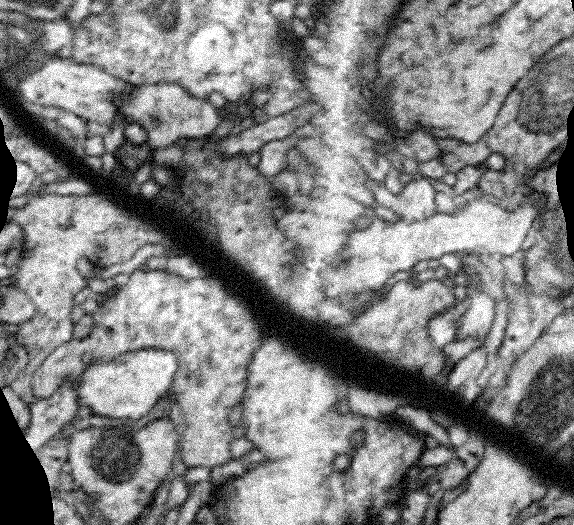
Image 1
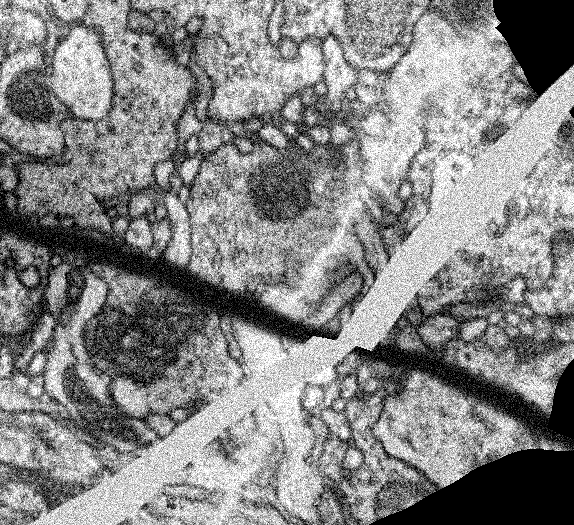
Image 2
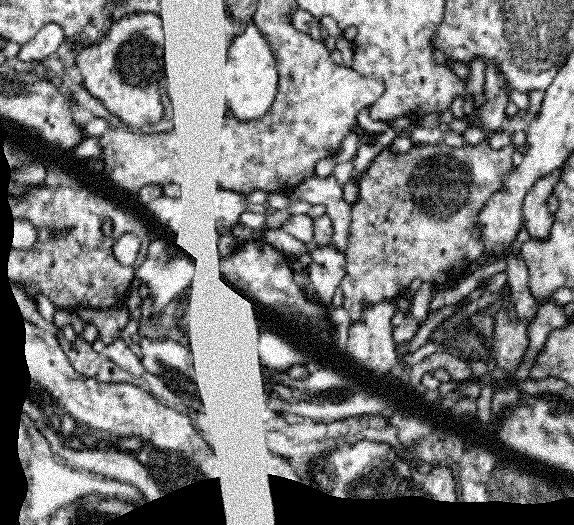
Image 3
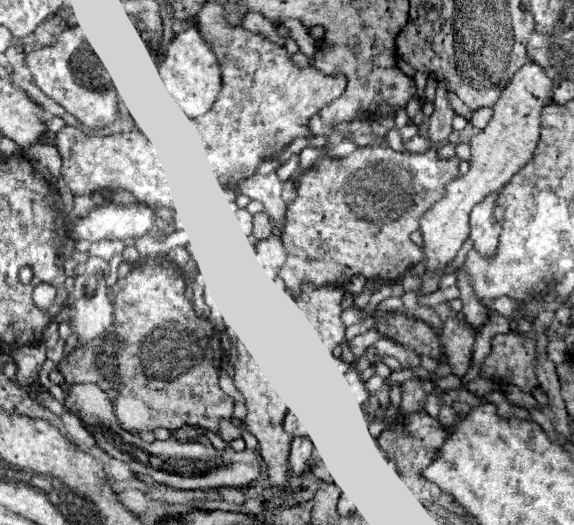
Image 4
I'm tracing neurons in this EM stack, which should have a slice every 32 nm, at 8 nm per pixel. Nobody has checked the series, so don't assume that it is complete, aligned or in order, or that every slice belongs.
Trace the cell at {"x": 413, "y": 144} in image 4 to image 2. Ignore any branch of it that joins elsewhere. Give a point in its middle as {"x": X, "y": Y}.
{"x": 321, "y": 135}

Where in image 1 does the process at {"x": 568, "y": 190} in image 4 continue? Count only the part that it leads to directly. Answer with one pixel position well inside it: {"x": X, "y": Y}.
{"x": 188, "y": 12}

